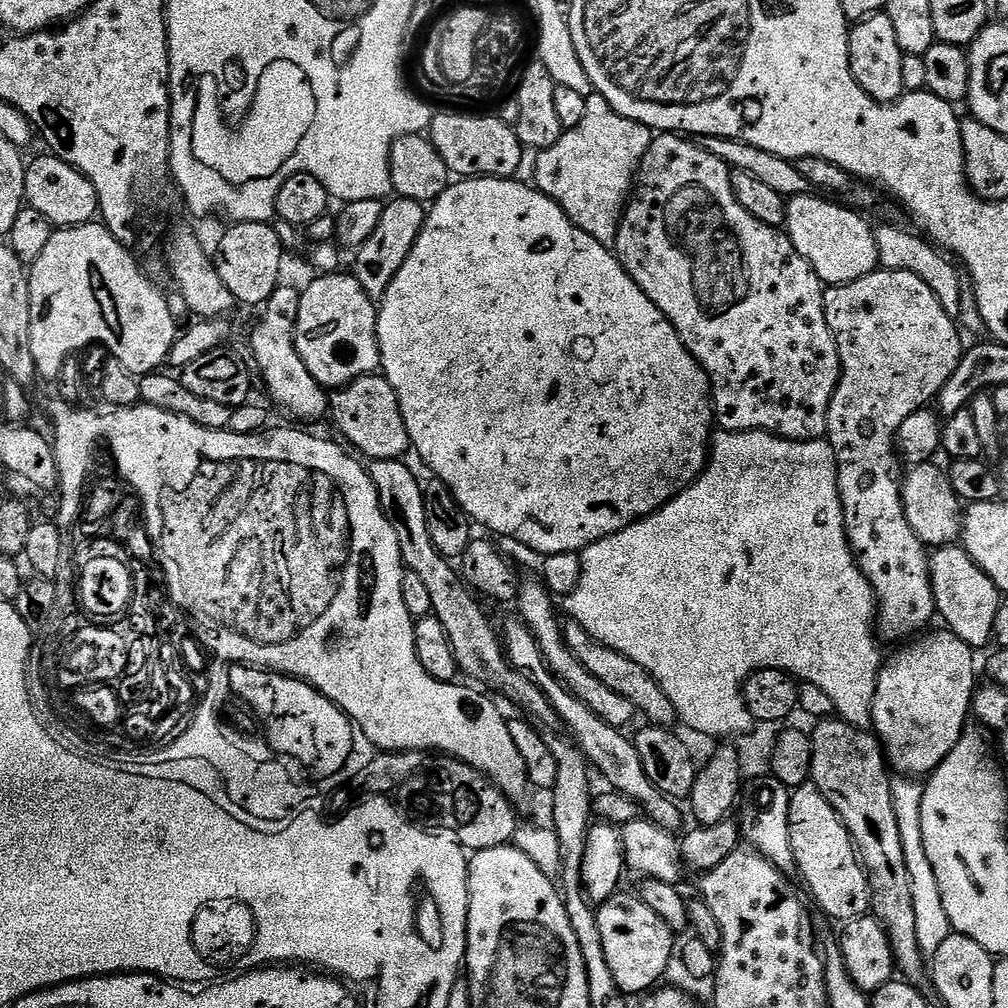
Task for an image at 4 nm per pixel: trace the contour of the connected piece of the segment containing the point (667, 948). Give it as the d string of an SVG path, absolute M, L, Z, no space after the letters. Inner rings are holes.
M613 898L599 905L596 921L602 934L602 950L606 950L606 966L610 966L614 982L621 992L635 998L636 995L639 997L655 989L661 983L659 980L663 978L664 971L672 960L674 929L666 926L661 916L654 914L654 910L650 910L650 906L646 906L643 900L620 899Z

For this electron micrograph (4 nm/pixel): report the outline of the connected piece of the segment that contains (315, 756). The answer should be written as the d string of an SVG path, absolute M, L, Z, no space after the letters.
M237 664L229 671L231 672L226 678L229 691L246 700L249 709L264 729L272 749L276 752L290 752L294 756L300 756L301 759L307 759L312 763L312 768L315 768L315 773L321 775L327 775L340 768L340 764L344 763L344 757L348 755L349 740L355 736L355 733L352 721L345 718L339 704L330 702L330 698L321 695L312 685L295 677L253 668L247 664Z

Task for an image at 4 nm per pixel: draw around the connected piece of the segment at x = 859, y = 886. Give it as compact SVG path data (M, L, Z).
M811 782L796 788L790 795L790 846L796 859L795 871L800 872L817 906L830 919L847 922L869 915L868 876L856 854L852 836L830 802Z

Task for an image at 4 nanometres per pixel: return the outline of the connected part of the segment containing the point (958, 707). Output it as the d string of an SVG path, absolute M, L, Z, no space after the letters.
M939 630L933 636L925 635L925 640L917 639L917 644L909 643L892 661L885 663L876 680L876 693L872 707L872 728L878 737L882 751L893 773L904 778L927 777L954 750L966 731L964 723L970 720L972 697L978 687L976 664L972 661L974 650L953 632Z

